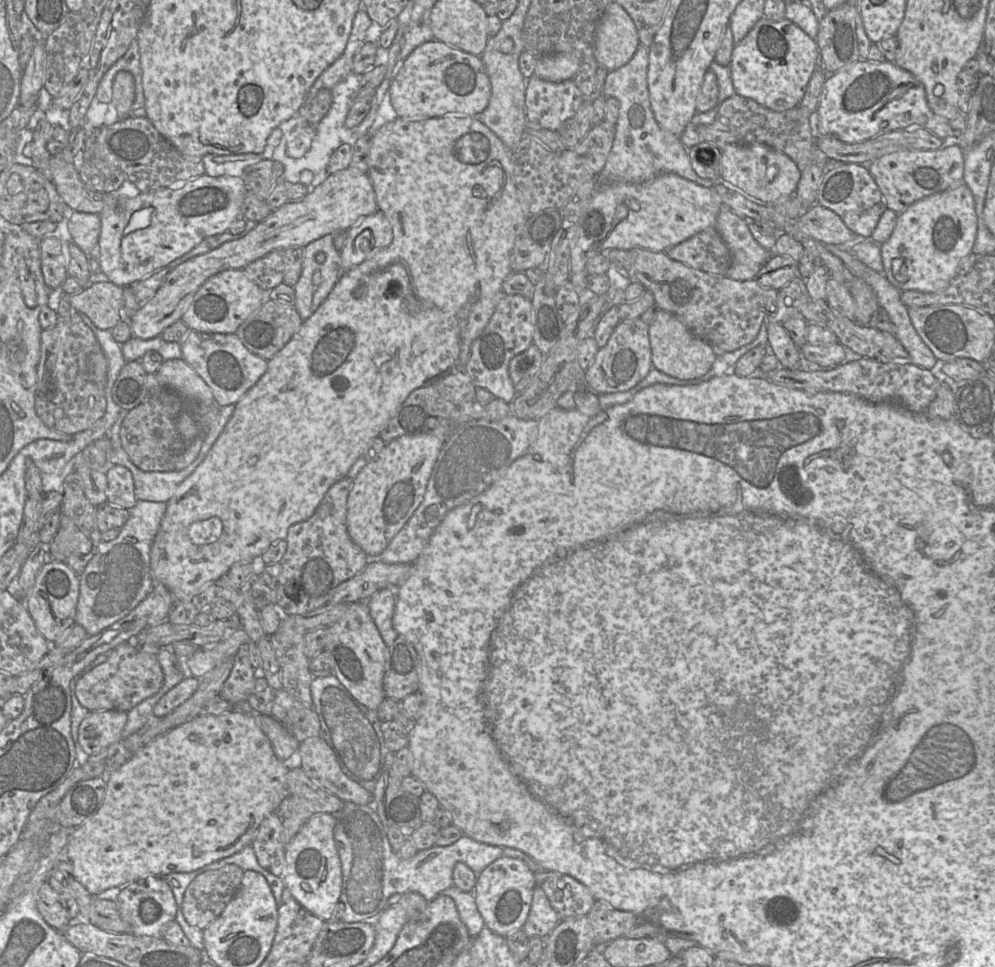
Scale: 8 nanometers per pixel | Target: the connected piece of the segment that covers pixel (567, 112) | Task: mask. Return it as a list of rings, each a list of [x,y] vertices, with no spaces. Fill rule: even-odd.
[[[533,75],[527,80],[525,91],[527,125],[536,130],[557,131],[583,102],[573,79],[554,83]]]

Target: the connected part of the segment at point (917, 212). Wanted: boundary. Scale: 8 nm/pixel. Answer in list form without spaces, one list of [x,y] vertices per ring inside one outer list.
[[[965,183],[929,195],[898,214],[892,234],[880,245],[882,273],[900,292],[936,292],[956,277],[959,262],[972,252],[976,233],[975,202]]]

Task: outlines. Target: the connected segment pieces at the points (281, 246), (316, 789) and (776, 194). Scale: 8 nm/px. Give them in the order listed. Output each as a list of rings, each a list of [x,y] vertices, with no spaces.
[[[347,167],[330,174],[303,199],[288,201],[273,210],[244,237],[226,242],[171,269],[155,296],[142,303],[140,309],[131,317],[133,337],[150,339],[161,336],[167,327],[181,320],[196,292],[209,277],[229,269],[243,269],[274,250],[285,250],[293,246],[305,247],[327,234],[346,231],[377,210],[376,194],[367,172]]]
[[[300,767],[289,768],[287,774],[287,787],[288,794],[293,798],[293,810],[290,816],[283,818],[282,842],[285,846],[289,844],[300,828],[313,815],[318,813],[334,814],[339,811],[344,804],[344,801],[339,797],[330,793],[310,779]]]
[[[728,144],[721,149],[720,181],[726,187],[735,187],[746,198],[761,204],[773,203],[794,193],[801,170],[785,154],[763,145]]]

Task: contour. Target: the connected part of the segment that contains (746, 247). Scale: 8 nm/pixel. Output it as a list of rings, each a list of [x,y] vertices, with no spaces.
[[[722,208],[714,228],[731,255],[731,265],[725,276],[739,281],[753,279],[770,258],[770,253],[756,242],[745,219],[729,209]]]

